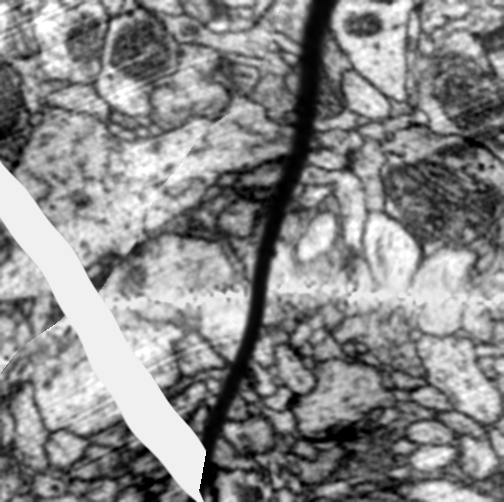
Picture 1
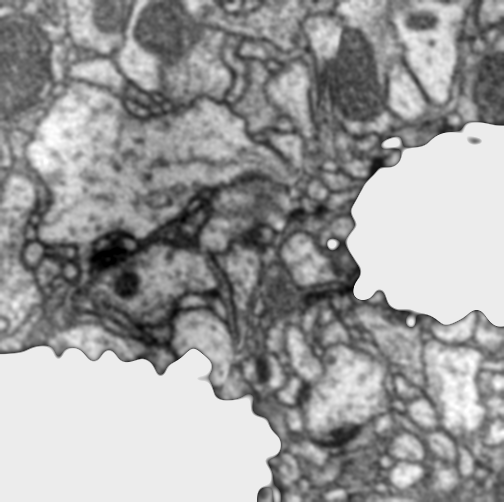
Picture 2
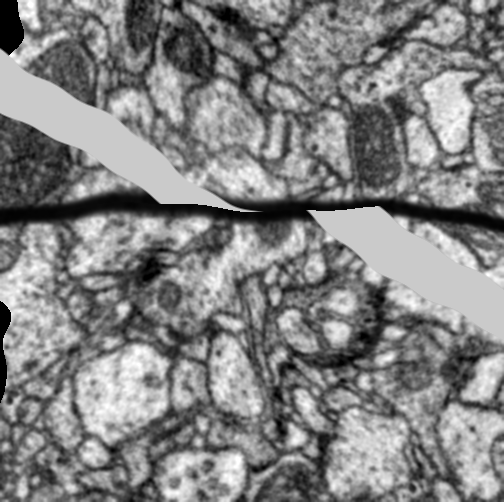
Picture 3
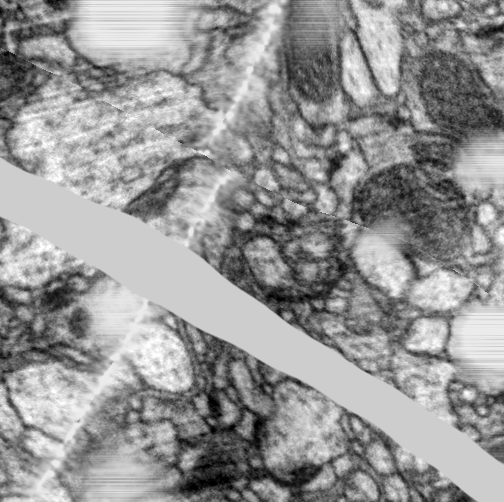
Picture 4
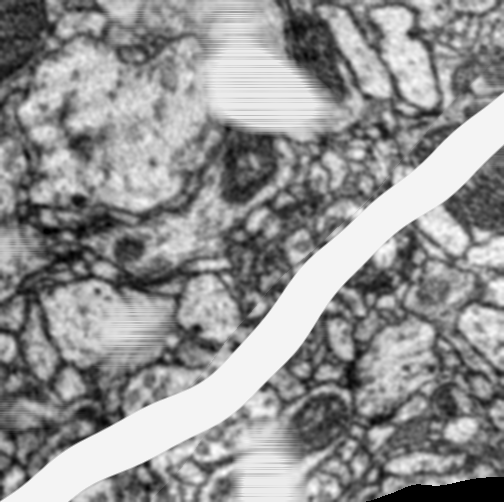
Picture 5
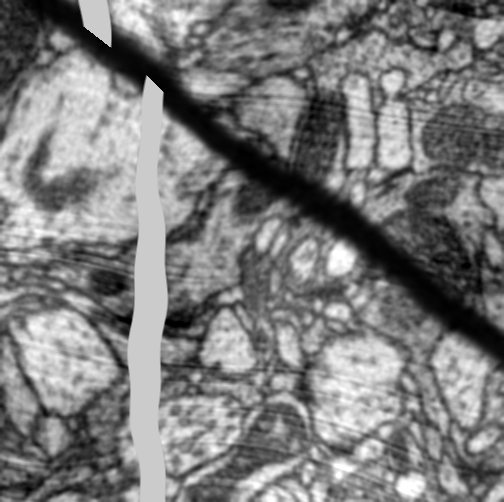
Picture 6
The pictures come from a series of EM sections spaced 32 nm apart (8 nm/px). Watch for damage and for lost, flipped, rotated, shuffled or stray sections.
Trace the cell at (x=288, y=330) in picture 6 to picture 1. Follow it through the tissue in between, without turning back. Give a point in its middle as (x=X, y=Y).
(x=300, y=379)

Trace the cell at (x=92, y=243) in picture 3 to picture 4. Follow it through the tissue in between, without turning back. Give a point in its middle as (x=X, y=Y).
(x=80, y=147)

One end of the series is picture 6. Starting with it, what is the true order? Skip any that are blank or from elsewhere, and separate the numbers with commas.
6, 5, 3, 4, 2, 1

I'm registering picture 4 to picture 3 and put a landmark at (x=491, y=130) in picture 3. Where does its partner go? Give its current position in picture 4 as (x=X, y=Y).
(x=419, y=78)

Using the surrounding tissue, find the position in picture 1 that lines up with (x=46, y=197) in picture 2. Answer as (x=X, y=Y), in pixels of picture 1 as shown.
(x=3, y=246)

